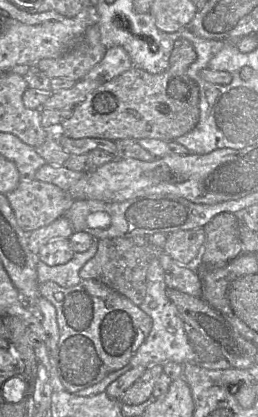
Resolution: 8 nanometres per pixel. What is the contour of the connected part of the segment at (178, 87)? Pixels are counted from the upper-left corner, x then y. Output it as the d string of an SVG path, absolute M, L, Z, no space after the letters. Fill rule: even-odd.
M179 38L174 44L169 67L165 71L151 74L133 66L101 83L72 109L72 115L62 121L55 131L72 139L175 140L193 130L199 121L199 86L188 75L188 69L196 58L193 44Z

